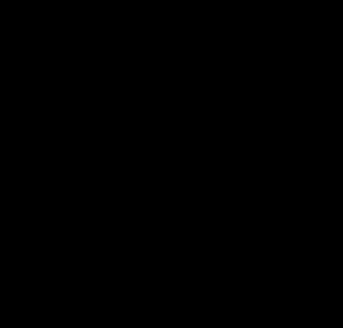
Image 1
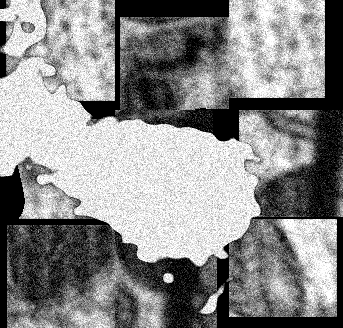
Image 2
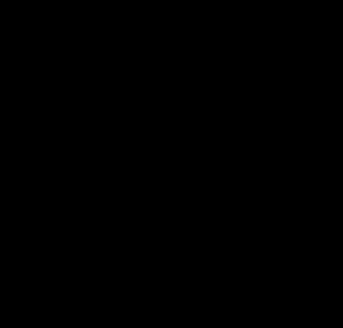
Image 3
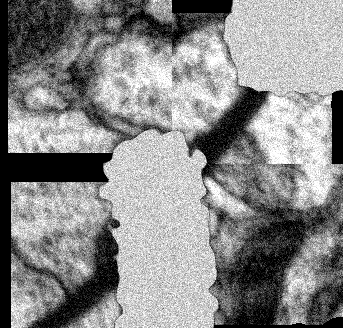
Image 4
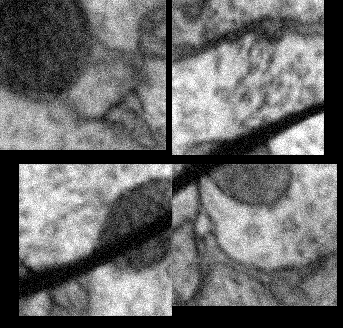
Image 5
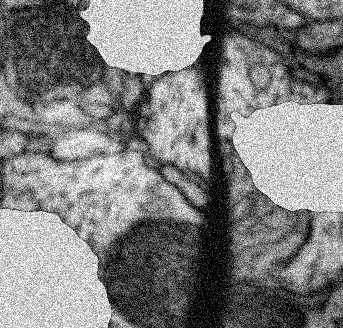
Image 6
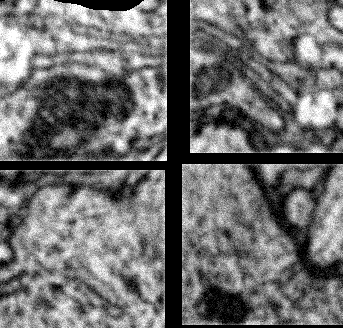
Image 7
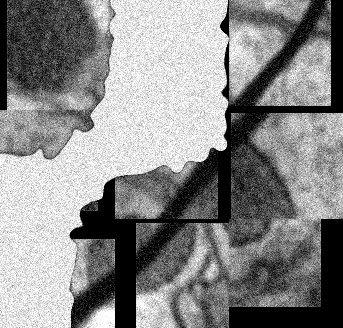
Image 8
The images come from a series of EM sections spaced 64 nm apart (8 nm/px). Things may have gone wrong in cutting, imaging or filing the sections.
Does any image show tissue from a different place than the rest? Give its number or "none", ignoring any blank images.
7

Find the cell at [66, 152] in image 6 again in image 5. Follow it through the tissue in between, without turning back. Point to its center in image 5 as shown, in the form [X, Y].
[100, 86]

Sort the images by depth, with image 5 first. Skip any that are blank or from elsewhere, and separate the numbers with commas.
5, 8, 2, 4, 6

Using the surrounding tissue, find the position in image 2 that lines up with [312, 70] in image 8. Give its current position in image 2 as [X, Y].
[89, 22]

